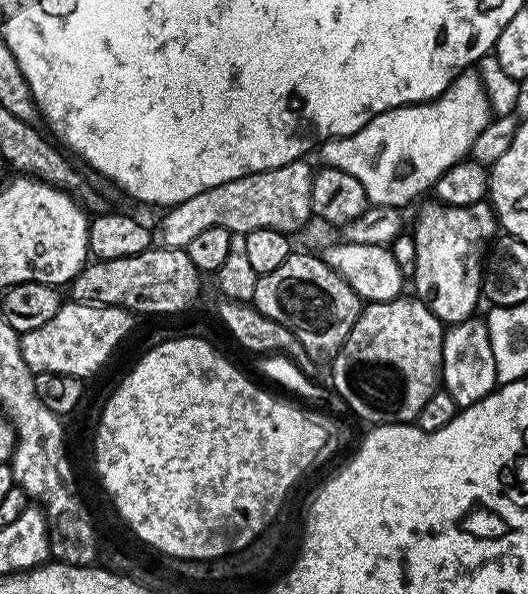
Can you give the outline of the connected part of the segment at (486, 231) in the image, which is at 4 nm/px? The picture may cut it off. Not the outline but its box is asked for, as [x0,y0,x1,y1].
[410,201,498,325]

